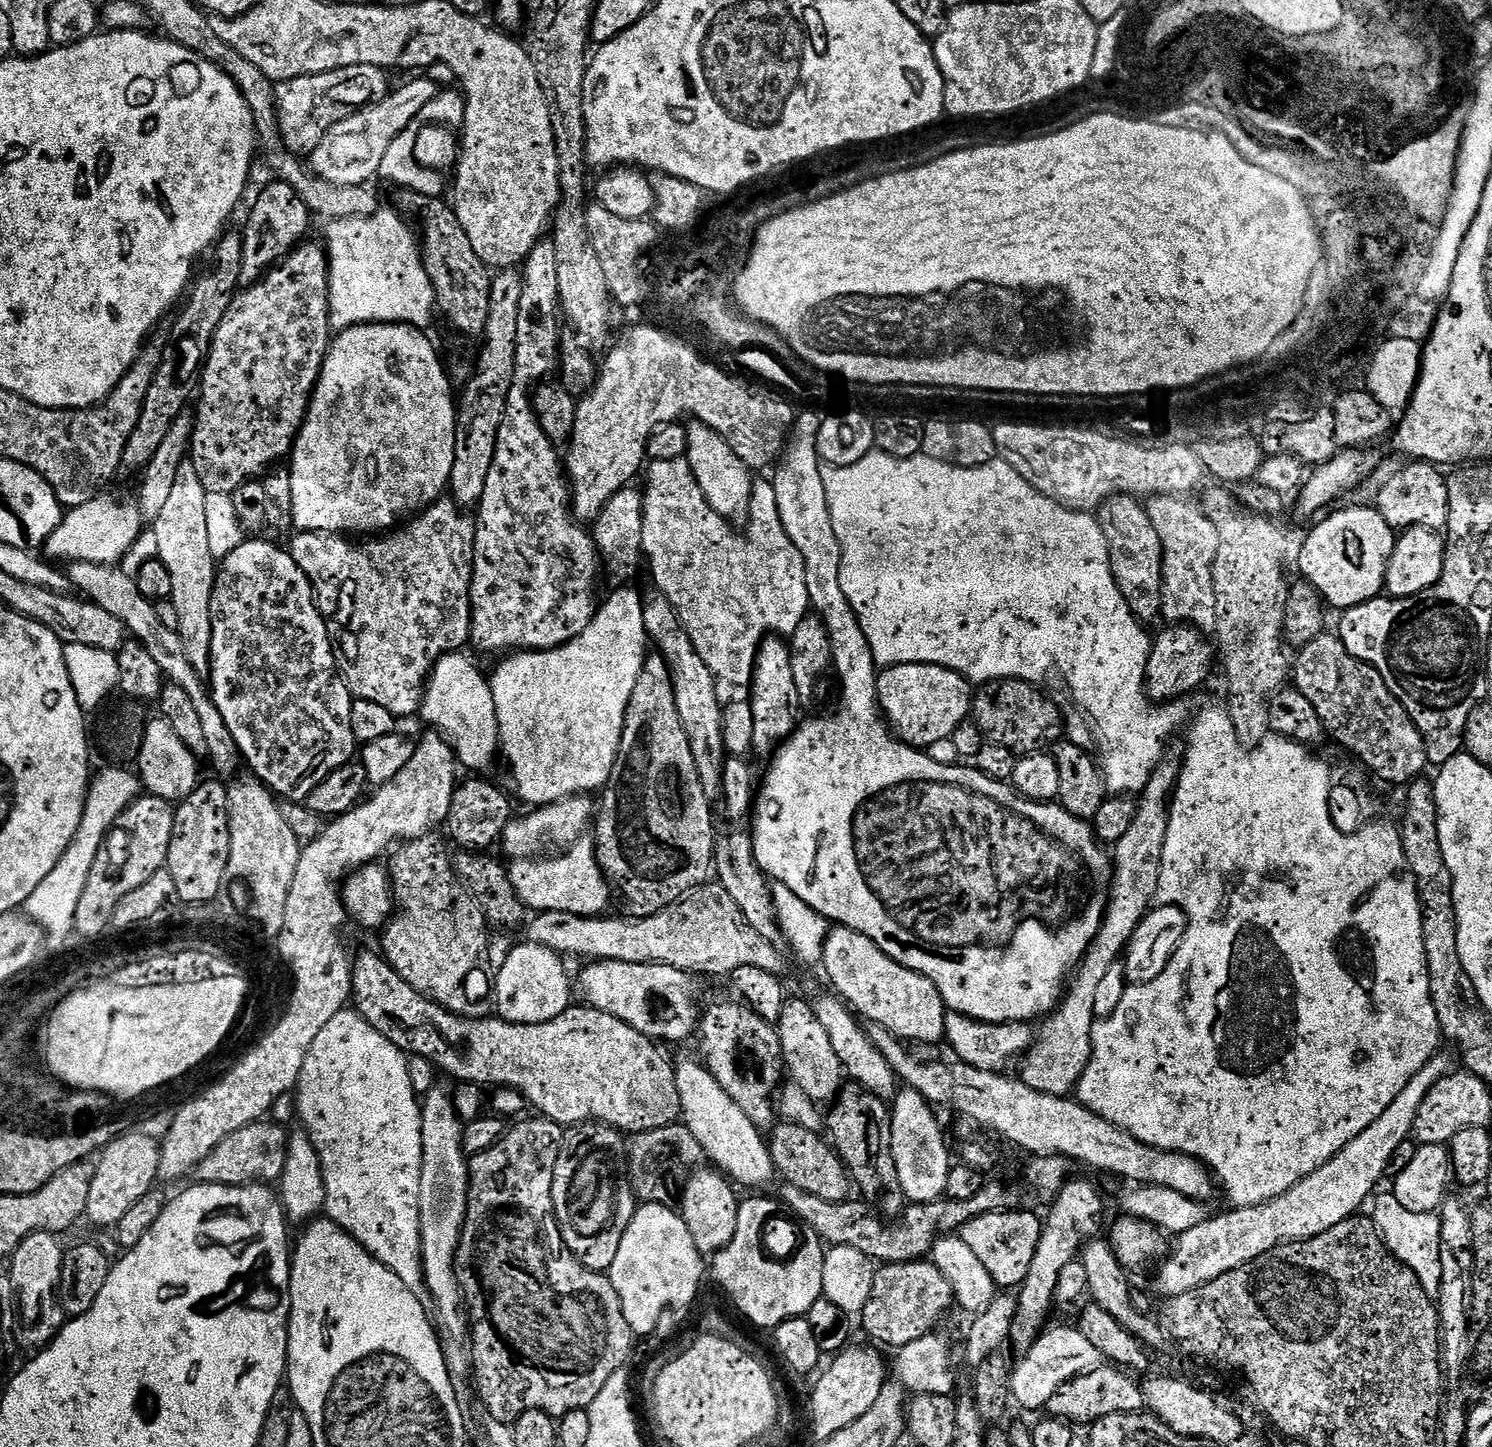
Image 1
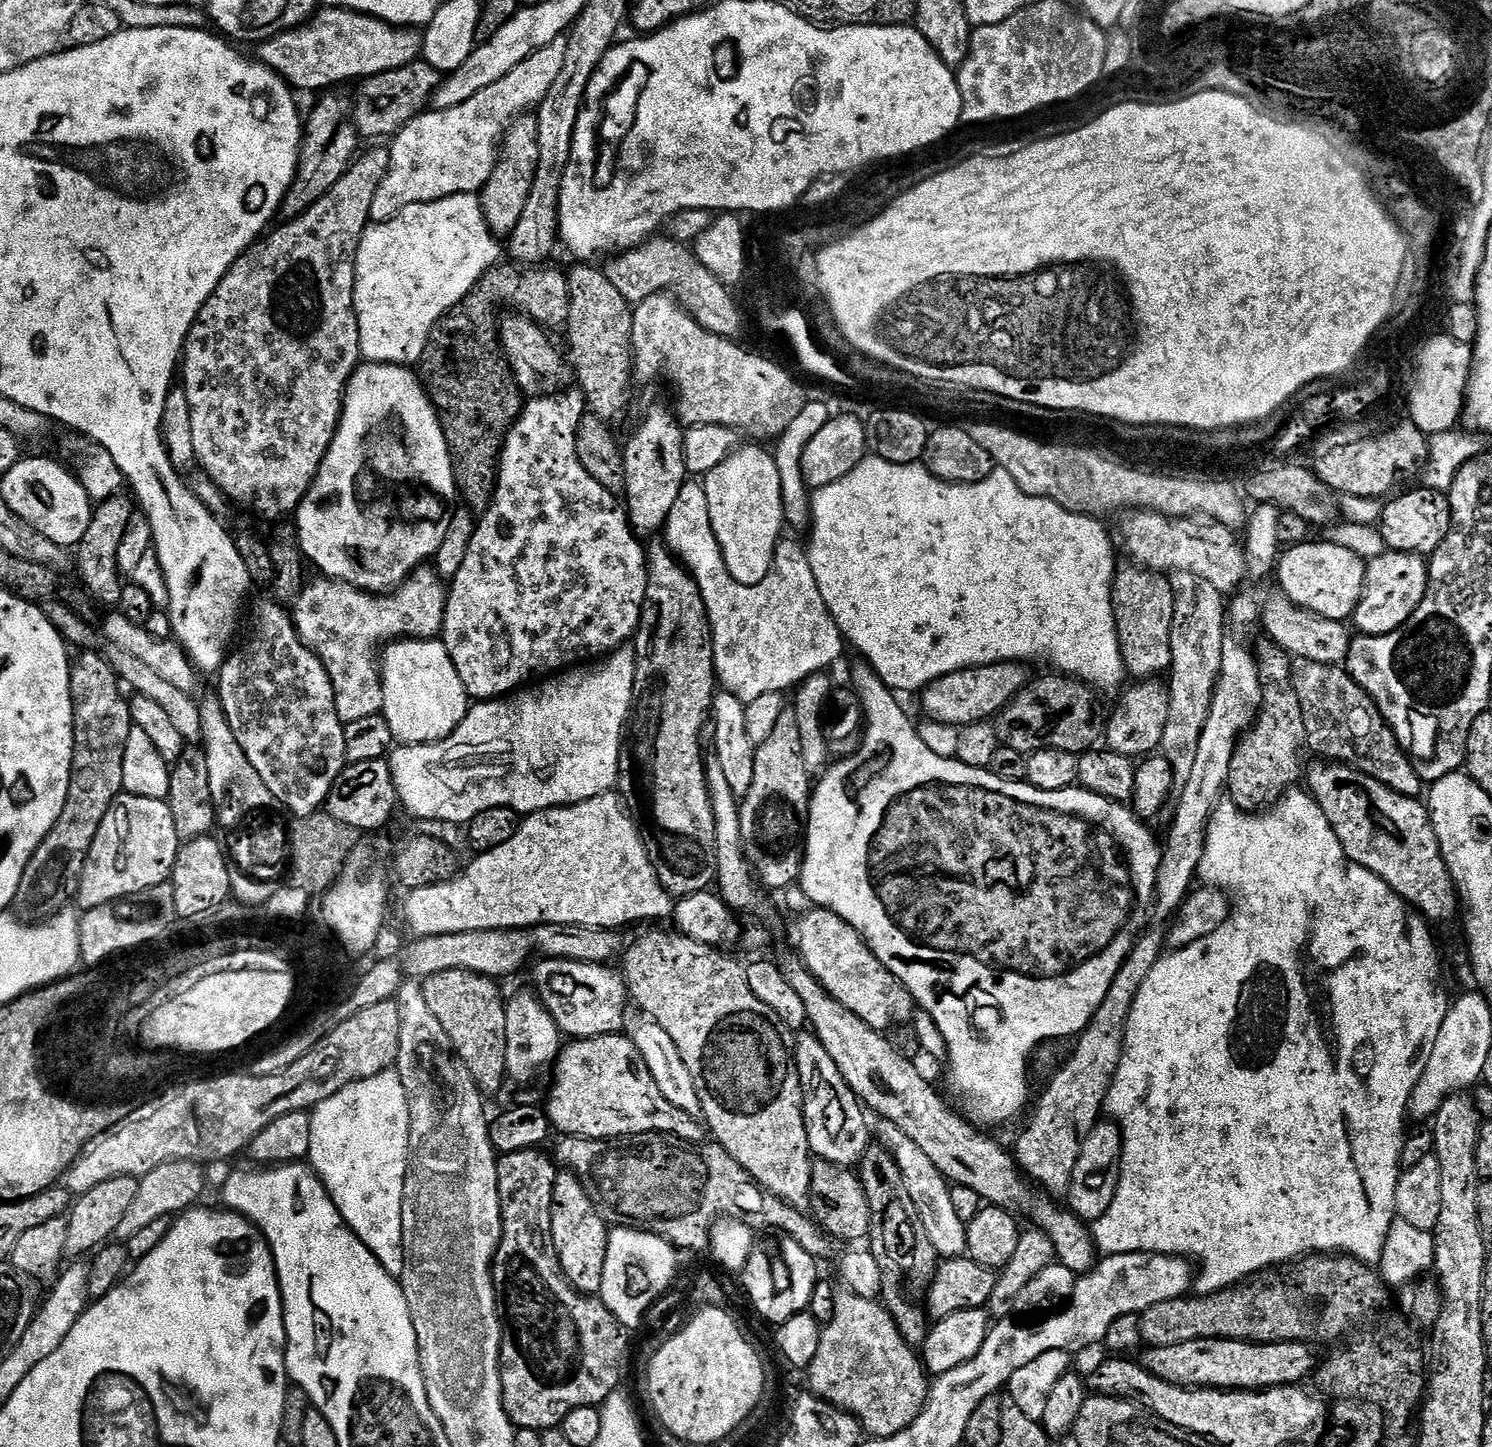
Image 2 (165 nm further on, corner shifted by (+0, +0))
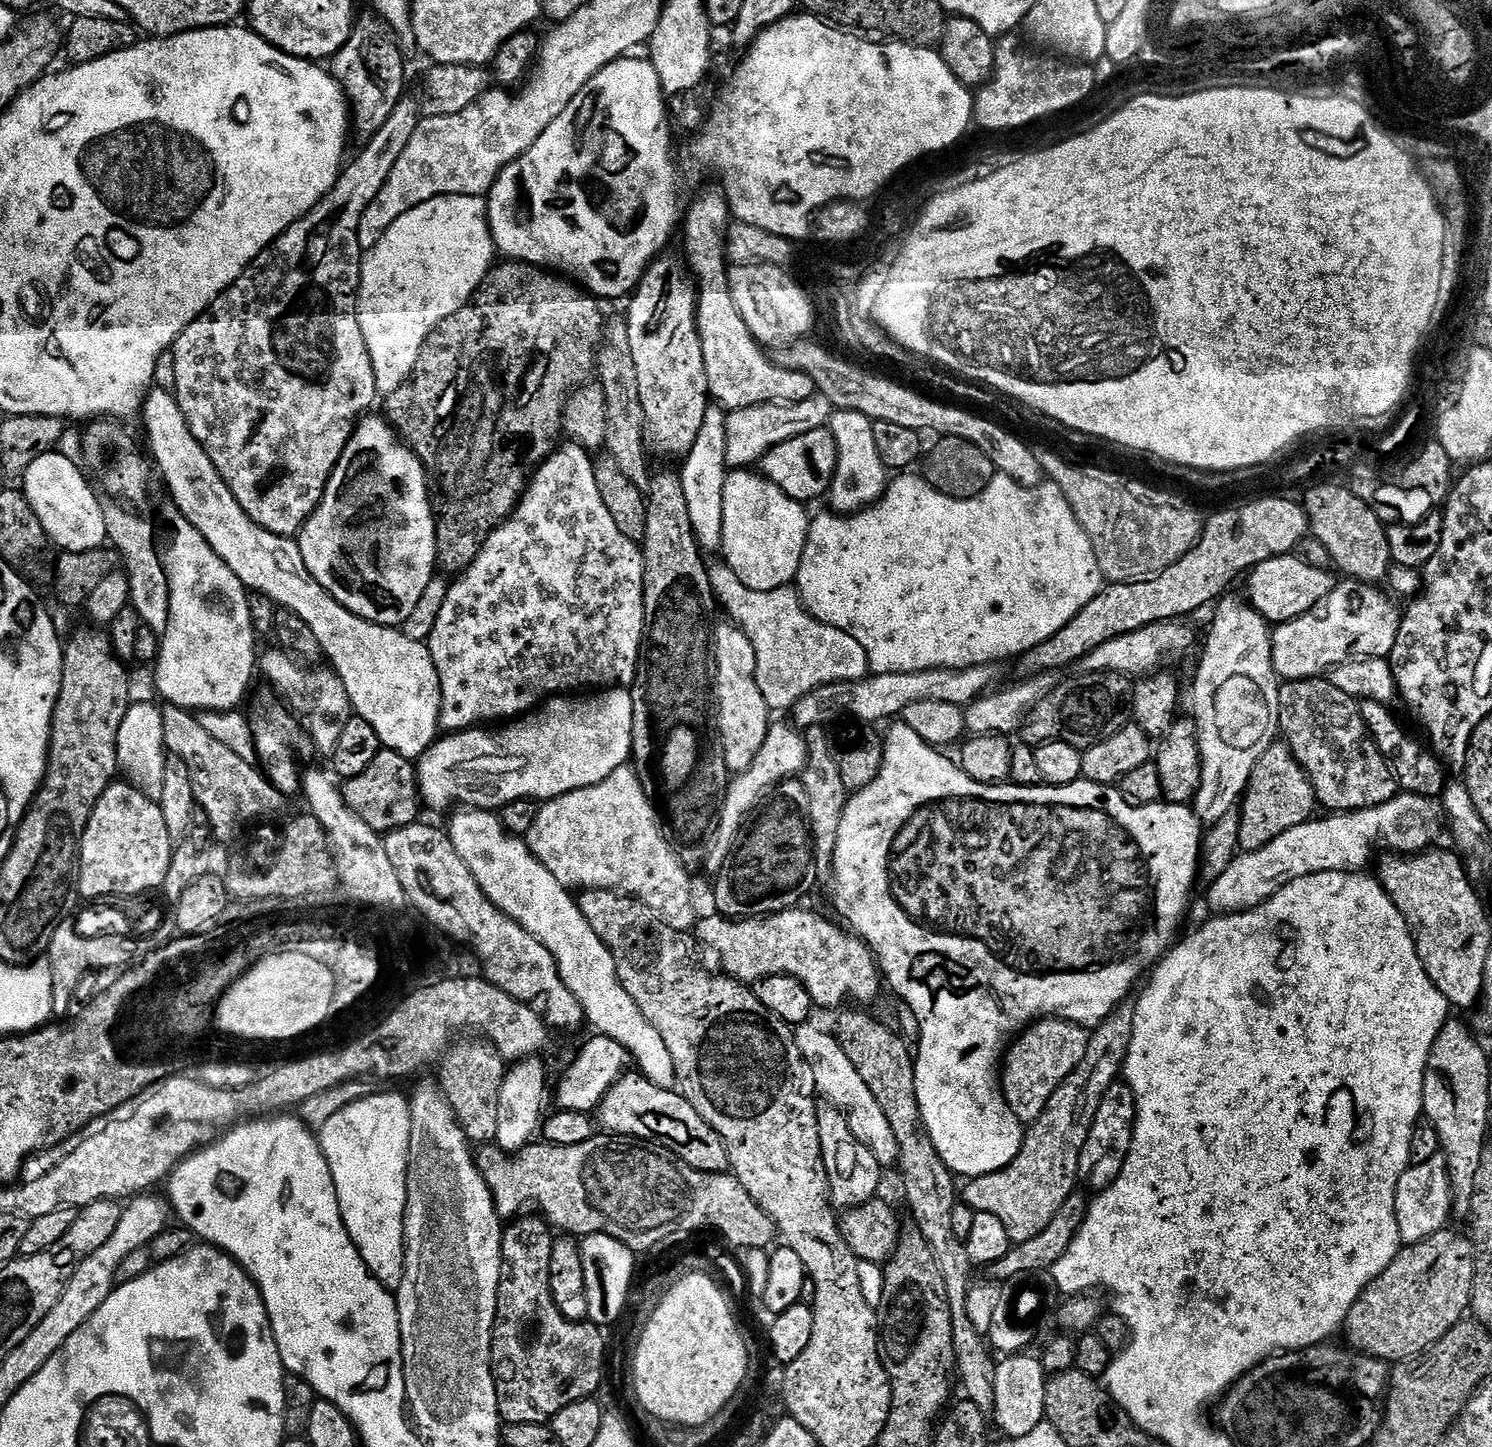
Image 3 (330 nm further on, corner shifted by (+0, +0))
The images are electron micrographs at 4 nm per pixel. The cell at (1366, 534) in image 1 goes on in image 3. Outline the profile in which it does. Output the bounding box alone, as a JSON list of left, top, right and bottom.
[1247,554,1334,625]

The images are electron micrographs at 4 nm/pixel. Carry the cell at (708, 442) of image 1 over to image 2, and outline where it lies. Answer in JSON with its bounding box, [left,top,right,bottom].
[702,442,786,586]

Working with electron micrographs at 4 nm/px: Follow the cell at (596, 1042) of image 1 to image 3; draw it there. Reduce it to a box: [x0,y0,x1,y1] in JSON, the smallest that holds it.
[598,1074,729,1172]

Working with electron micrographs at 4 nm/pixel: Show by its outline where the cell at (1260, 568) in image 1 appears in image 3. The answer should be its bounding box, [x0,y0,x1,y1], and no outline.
[1239,742,1318,852]

